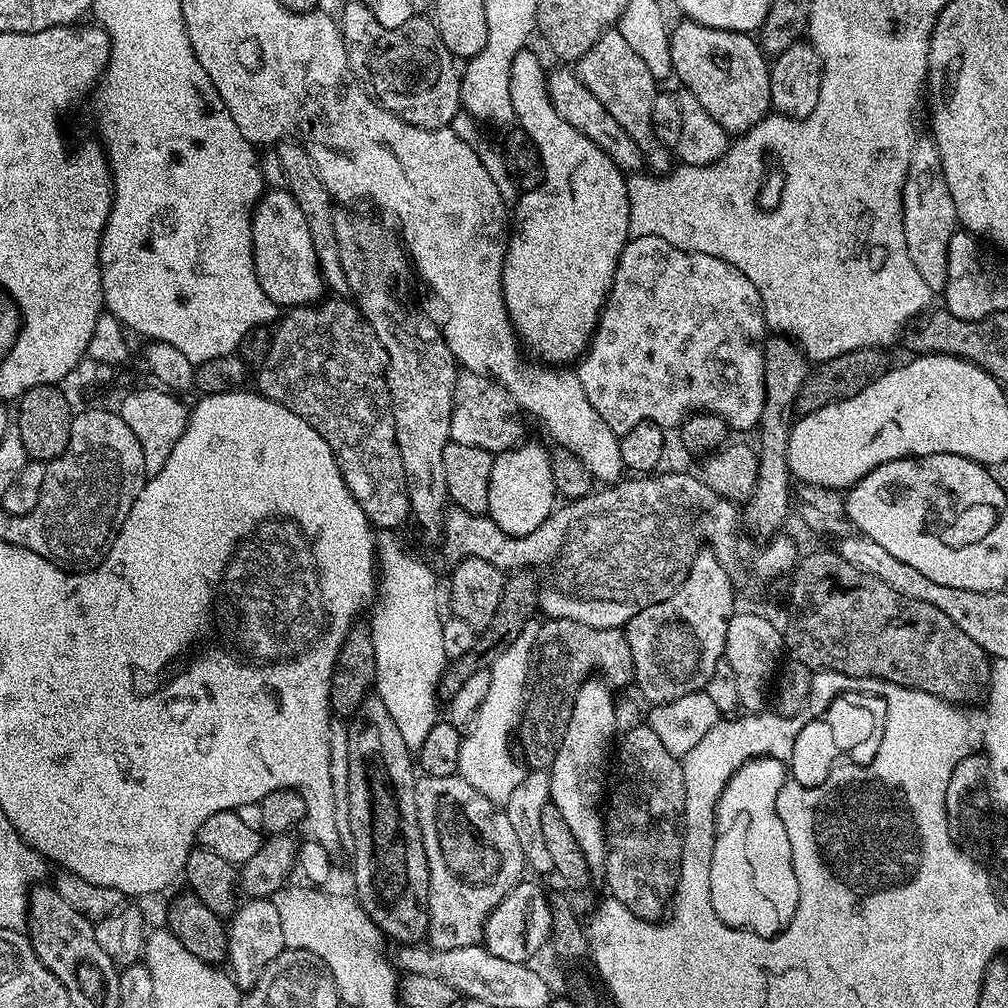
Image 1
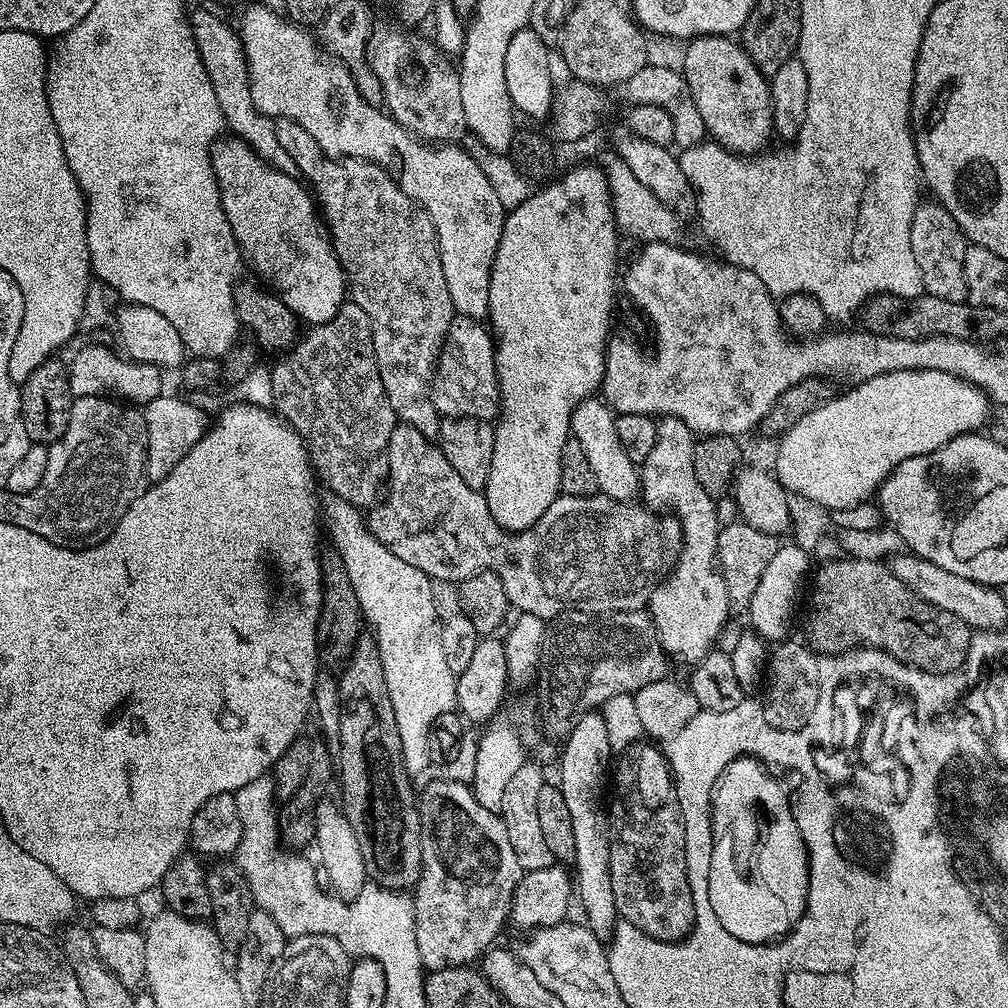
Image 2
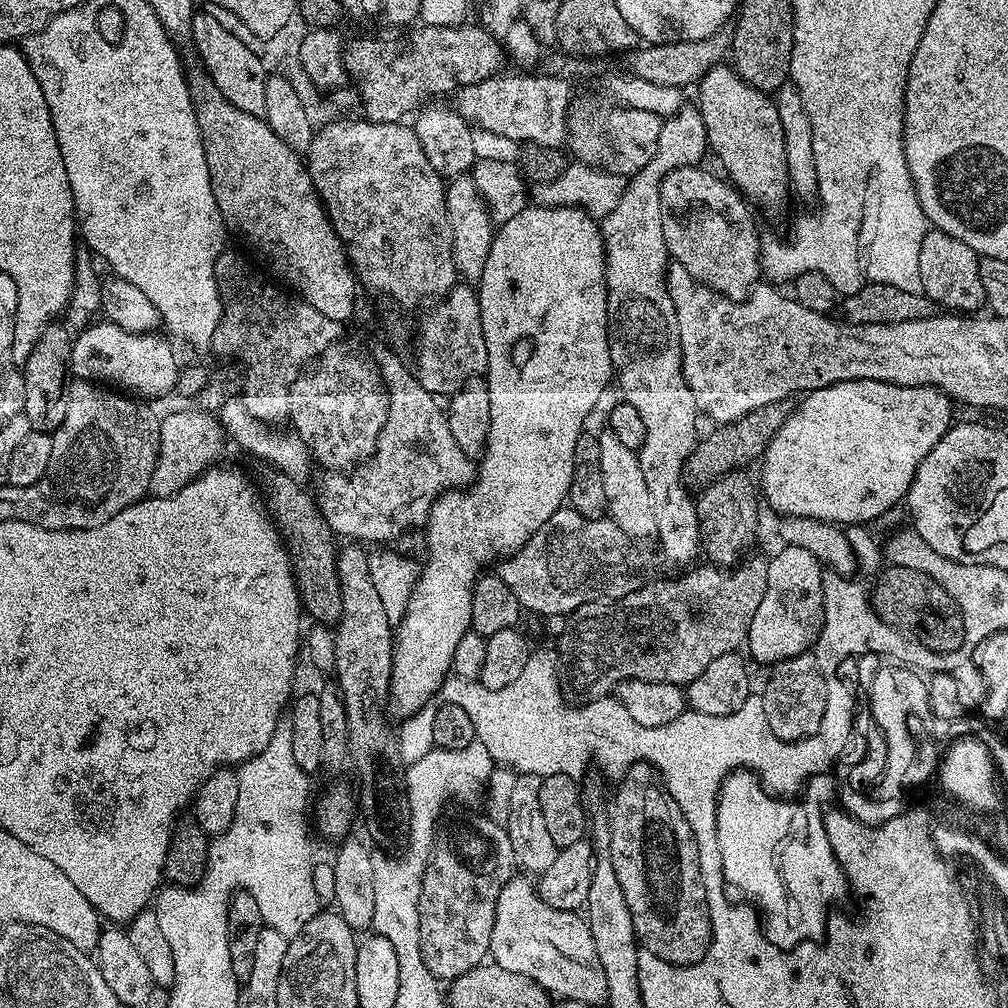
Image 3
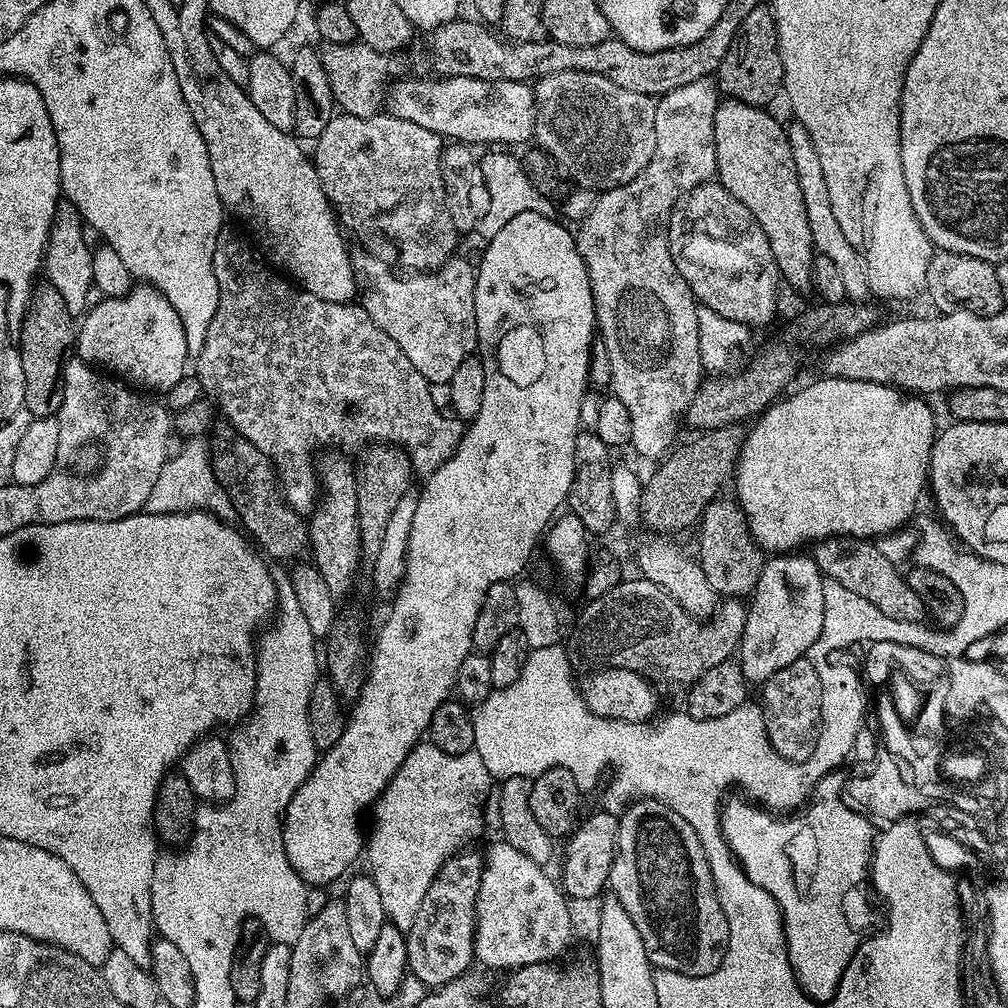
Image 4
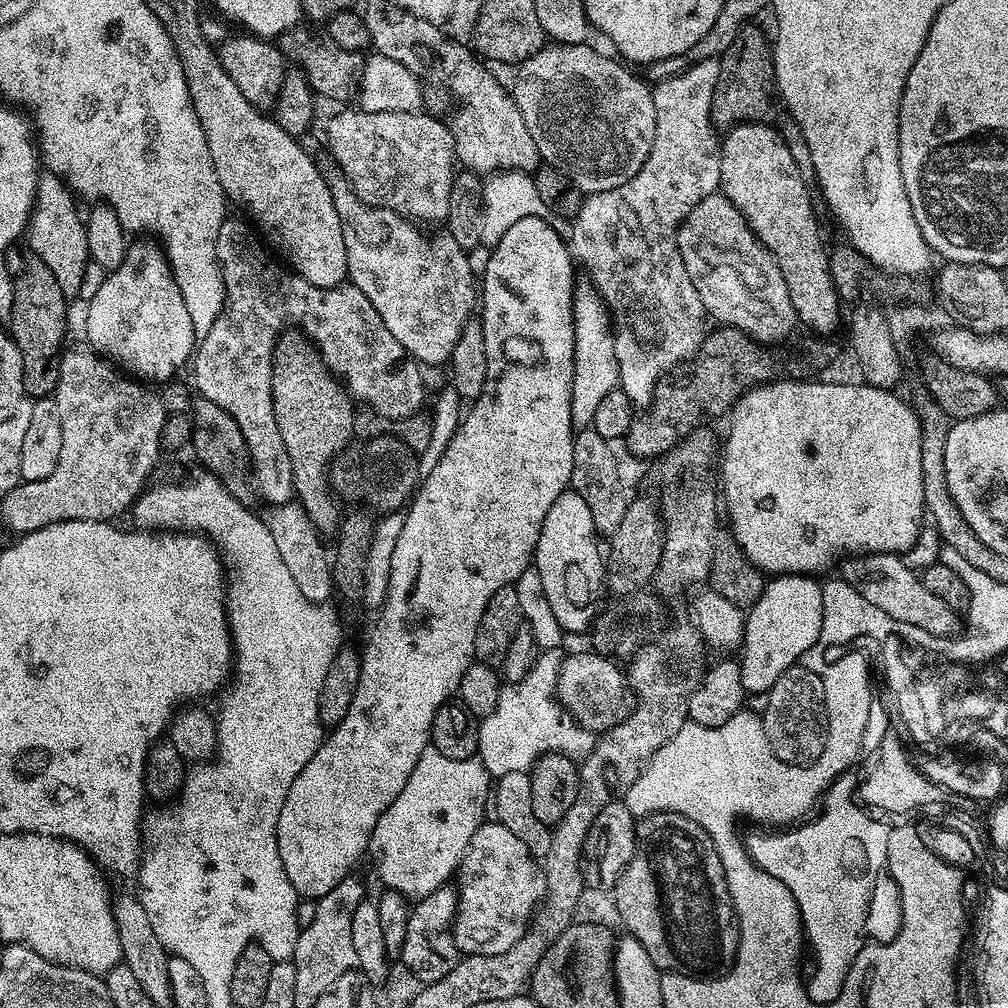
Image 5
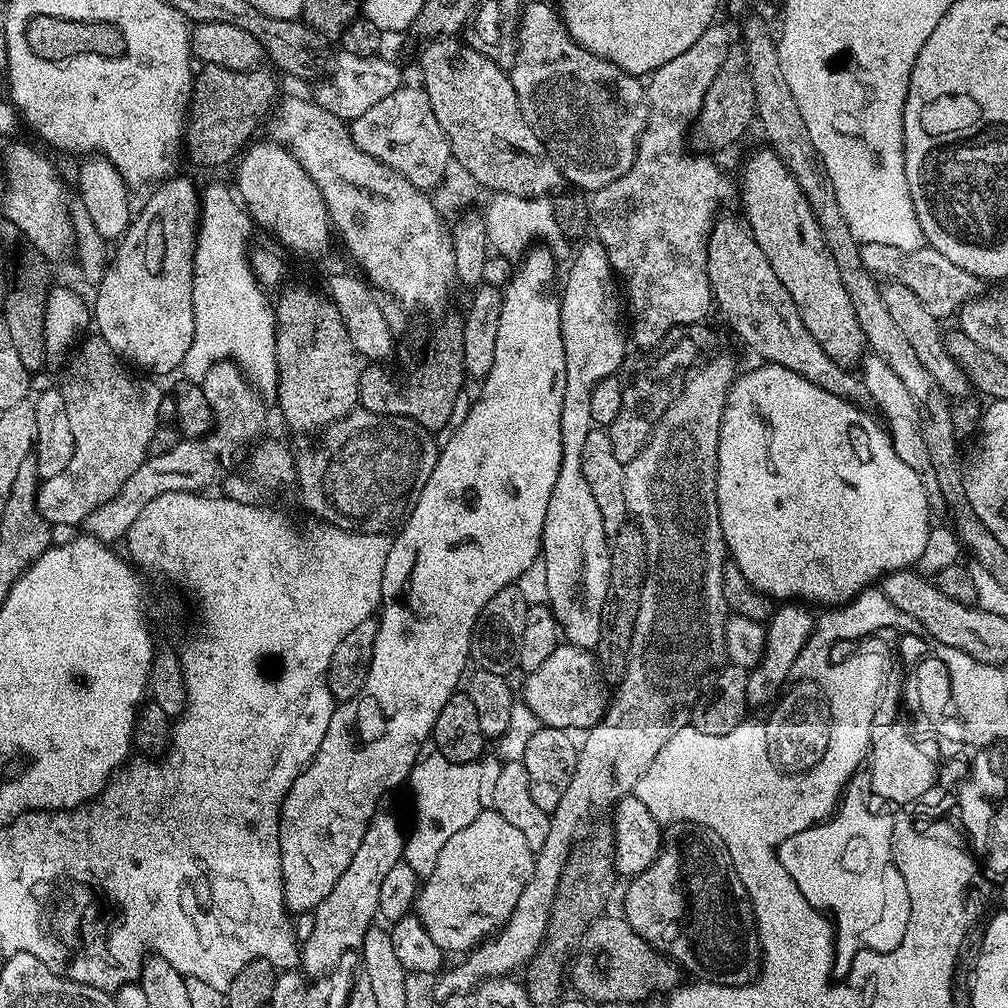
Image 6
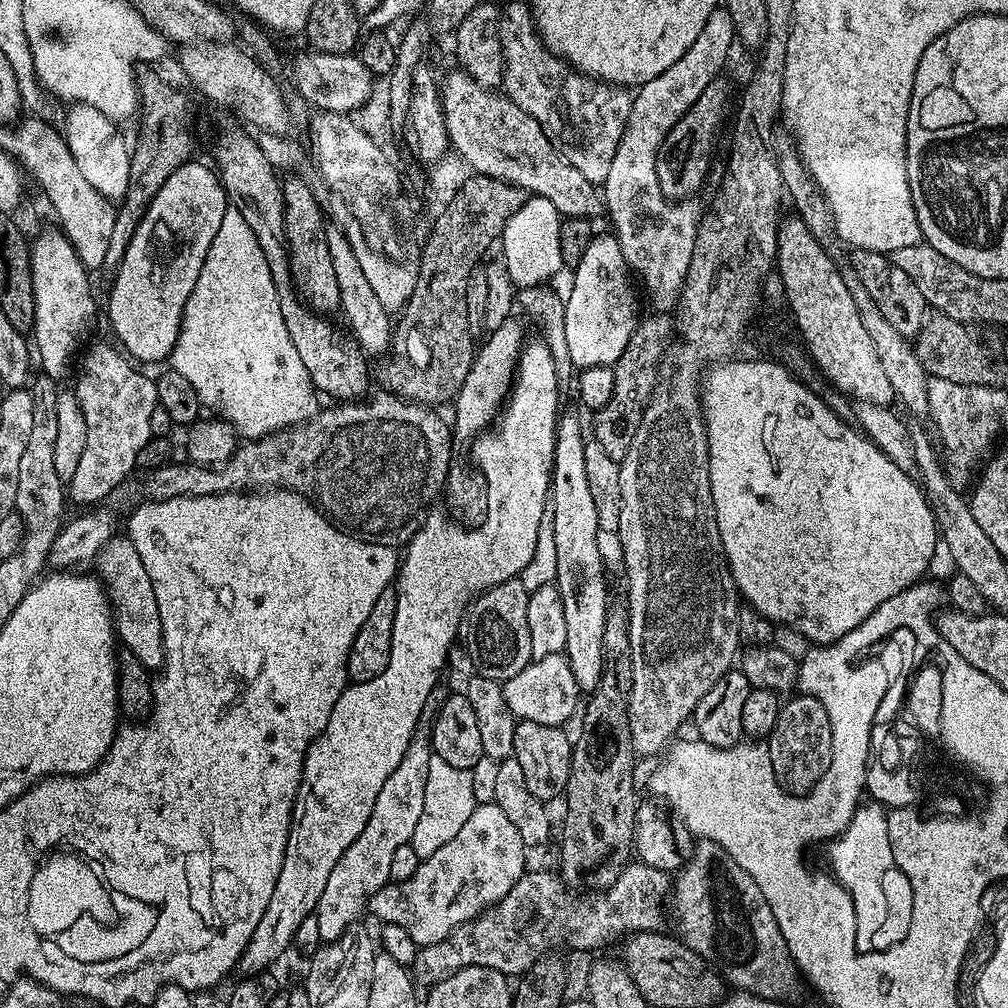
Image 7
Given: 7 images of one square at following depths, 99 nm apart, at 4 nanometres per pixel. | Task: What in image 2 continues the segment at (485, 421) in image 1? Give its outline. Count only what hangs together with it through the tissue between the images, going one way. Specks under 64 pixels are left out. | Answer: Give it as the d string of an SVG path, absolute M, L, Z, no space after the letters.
M457 315L440 347L440 360L436 363L436 376L432 379L436 388L436 404L447 418L469 416L475 420L495 421L500 414L500 383L496 380L496 350L494 337L481 321L470 316Z

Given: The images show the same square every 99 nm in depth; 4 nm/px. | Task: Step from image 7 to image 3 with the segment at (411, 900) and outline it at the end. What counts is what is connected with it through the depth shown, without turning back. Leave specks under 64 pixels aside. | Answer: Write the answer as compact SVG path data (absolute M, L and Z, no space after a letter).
M524 874L513 875L502 886L494 910L494 930L490 930L491 963L514 974L526 974L553 997L577 1000L593 1006L607 1001L606 975L598 960L588 921L579 911L558 910L542 902L537 885Z

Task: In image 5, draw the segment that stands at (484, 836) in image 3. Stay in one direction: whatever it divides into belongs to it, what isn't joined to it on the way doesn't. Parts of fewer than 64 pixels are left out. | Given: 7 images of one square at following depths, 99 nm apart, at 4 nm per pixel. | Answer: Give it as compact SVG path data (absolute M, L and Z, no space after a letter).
M445 886L434 890L434 894L426 894L426 898L415 901L411 905L406 922L406 938L402 942L398 955L399 963L404 964L411 974L416 975L424 984L438 982L438 978L446 978L450 970L462 958L452 937L452 923L456 920L457 889Z

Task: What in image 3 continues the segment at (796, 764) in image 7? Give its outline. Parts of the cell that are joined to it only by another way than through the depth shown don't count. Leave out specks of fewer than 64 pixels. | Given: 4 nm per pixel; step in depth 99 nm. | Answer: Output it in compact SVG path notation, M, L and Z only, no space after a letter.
M803 652L784 659L770 669L770 676L760 695L763 698L763 714L774 736L782 741L796 743L812 736L822 722L826 706L825 673L817 666L815 653Z

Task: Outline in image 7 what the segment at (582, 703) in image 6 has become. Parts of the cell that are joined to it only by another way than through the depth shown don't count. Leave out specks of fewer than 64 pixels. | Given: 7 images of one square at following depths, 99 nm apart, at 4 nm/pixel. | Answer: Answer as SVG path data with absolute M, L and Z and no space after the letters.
M546 654L546 658L531 660L525 668L518 670L518 674L514 674L514 678L503 681L502 687L506 706L510 706L517 721L533 720L542 722L542 726L558 728L567 725L567 720L575 712L577 715L578 705L582 700L580 687L574 678L574 670L570 670L570 662L564 654Z

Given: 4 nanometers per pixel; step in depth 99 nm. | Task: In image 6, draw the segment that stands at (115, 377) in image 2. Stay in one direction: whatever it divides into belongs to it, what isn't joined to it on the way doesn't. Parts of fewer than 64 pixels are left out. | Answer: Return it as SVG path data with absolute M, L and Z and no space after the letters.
M181 174L173 175L165 182L159 183L151 189L152 192L148 196L148 201L144 204L144 209L141 212L135 213L134 219L128 228L120 237L114 248L114 255L111 257L109 266L104 271L104 276L101 278L96 292L96 308L94 304L94 328L112 349L116 355L123 358L125 361L137 364L140 368L145 368L148 372L157 372L158 375L164 376L167 372L172 372L175 368L179 369L186 358L186 350L190 350L190 342L194 342L194 302L192 301L192 271L194 270L194 254L196 253L196 238L200 226L200 214L202 211L202 192L192 180L187 180Z

